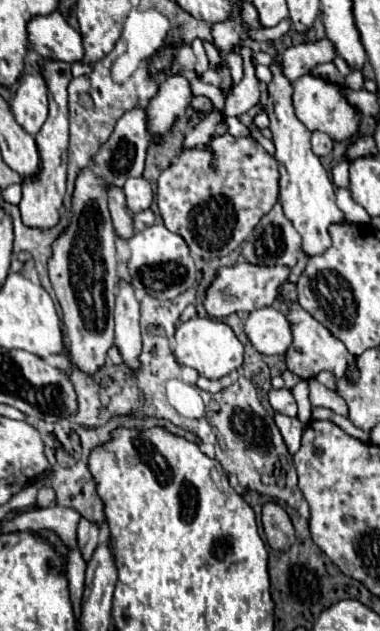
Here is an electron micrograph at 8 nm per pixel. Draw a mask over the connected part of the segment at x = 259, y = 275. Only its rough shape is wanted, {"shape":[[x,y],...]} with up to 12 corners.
{"shape":[[223,267],[205,309],[223,319],[273,305],[291,267]]}

